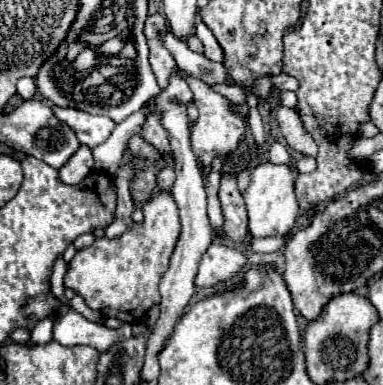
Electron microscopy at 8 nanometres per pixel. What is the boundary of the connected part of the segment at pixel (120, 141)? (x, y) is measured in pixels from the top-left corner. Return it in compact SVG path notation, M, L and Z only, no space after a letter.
M144 105L140 111L136 111L134 115L126 117L122 123L116 125L116 129L112 131L112 135L102 145L98 145L96 149L92 149L98 171L104 171L108 175L114 175L118 171L118 167L122 163L122 155L124 155L126 145L128 145L128 139L142 129L142 123L150 115L148 109L150 107Z

